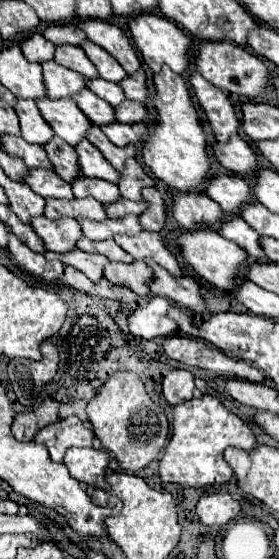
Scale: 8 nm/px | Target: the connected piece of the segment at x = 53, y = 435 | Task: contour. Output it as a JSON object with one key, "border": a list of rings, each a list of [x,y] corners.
{"border":[[[67,417],[39,429],[35,441],[41,441],[49,449],[51,459],[59,463],[69,447],[93,447],[95,433],[87,429],[79,417]]]}

